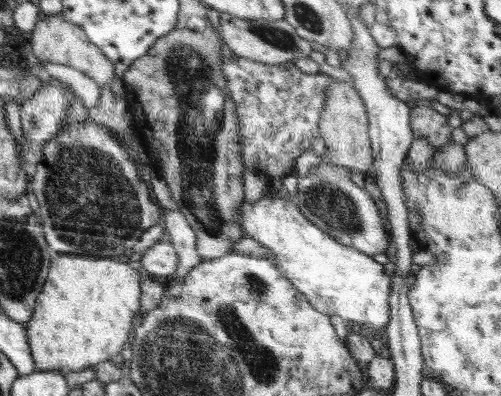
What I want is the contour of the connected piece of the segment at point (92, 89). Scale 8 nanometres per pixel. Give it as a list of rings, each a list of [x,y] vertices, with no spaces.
[[[40,63],[40,65],[43,65],[43,76],[52,77],[72,88],[87,109],[92,109],[100,100],[101,87],[81,71],[60,64]]]

